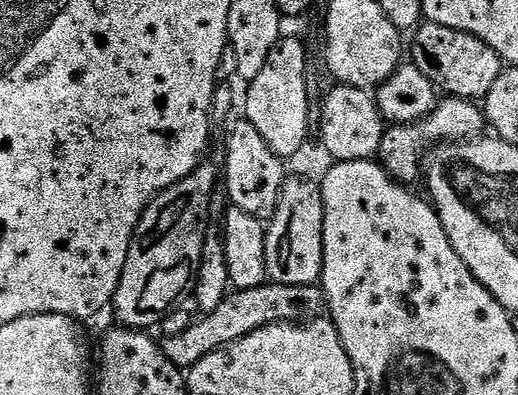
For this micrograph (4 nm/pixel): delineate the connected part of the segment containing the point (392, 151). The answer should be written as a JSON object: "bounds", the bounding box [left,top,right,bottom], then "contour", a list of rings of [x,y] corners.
{"bounds":[378,97,484,185],"contour":[[[446,97],[439,102],[432,113],[428,113],[416,123],[394,125],[387,130],[378,150],[380,162],[391,178],[403,185],[419,182],[424,167],[424,156],[431,147],[439,143],[457,143],[481,136],[484,131],[484,111],[468,99]]]}

